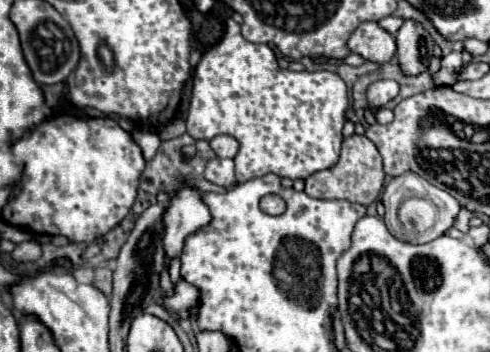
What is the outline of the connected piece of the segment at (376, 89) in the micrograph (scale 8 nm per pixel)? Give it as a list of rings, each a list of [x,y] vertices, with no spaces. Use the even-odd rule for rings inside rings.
[[[379,79],[367,87],[367,101],[373,111],[387,105],[397,95],[399,95],[399,83],[393,79]]]

